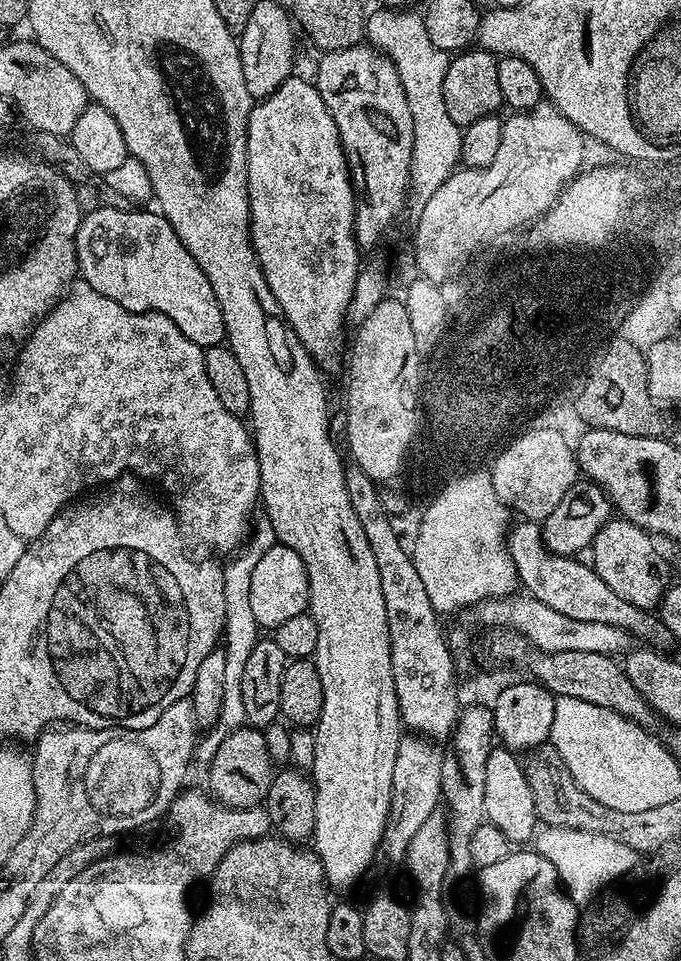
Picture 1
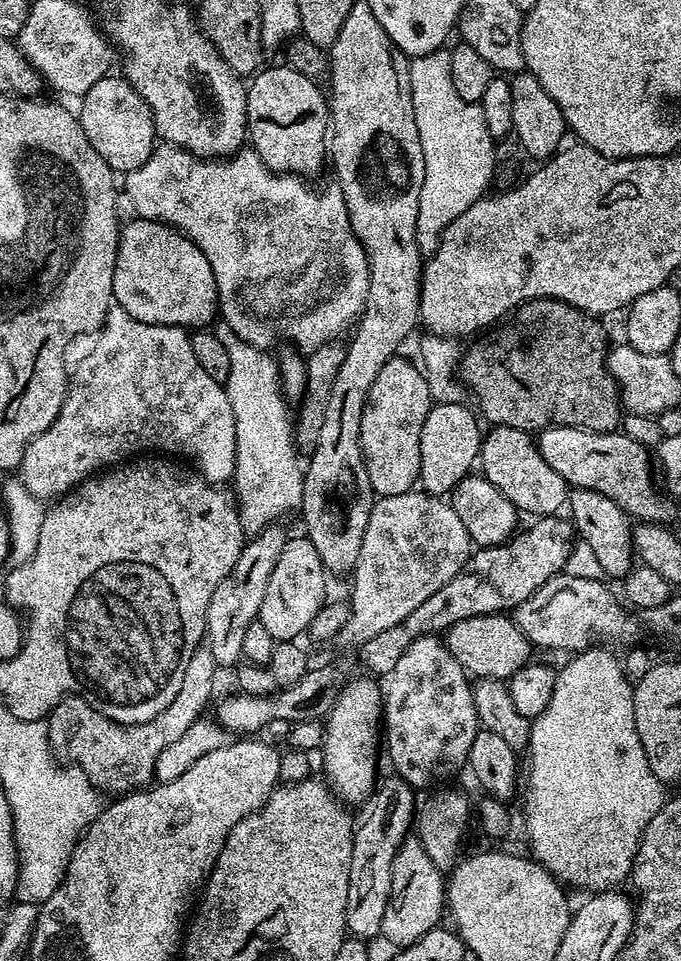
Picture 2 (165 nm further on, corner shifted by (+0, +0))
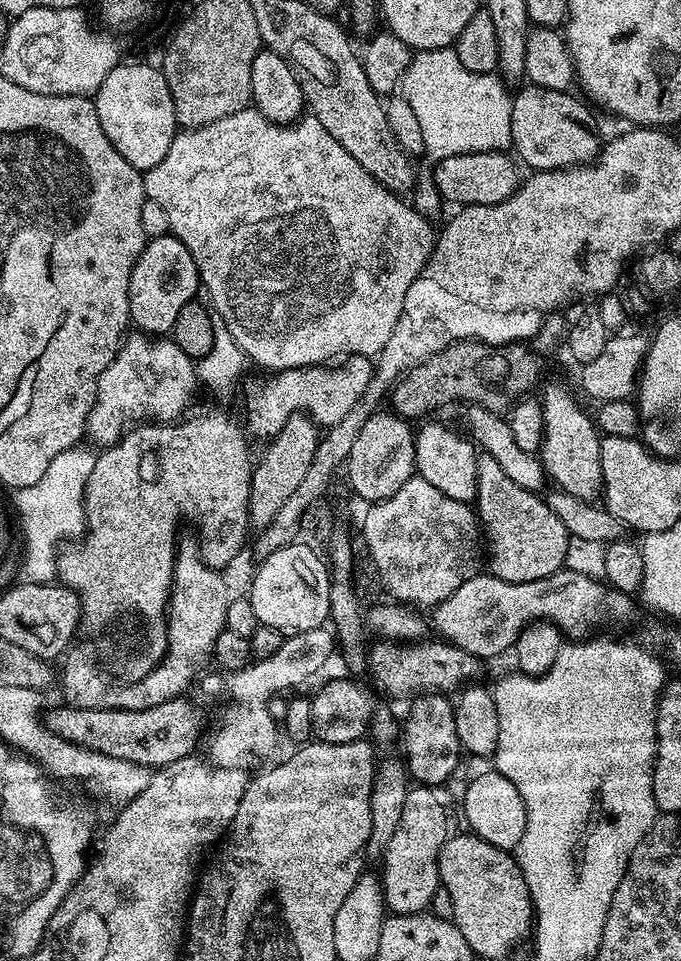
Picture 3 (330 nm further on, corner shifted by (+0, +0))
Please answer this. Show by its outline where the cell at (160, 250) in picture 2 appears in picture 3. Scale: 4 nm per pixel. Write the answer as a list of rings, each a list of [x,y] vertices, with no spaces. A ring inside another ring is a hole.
[[[165,234],[145,243],[138,262],[130,274],[130,320],[139,331],[149,334],[168,334],[178,318],[178,310],[186,302],[197,299],[202,285],[194,258],[177,236]]]

